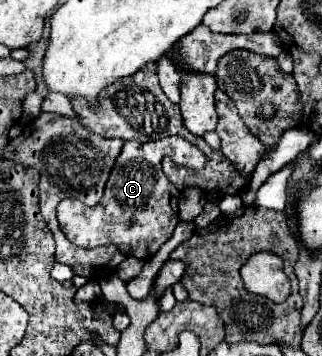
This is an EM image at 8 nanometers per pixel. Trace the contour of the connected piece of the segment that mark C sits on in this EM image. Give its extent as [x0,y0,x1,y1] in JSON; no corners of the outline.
[56,142,180,260]

